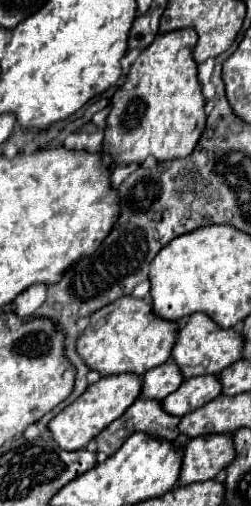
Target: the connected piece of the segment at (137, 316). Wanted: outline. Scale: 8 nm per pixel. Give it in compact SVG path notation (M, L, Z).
M127 295L91 315L91 325L87 325L77 341L77 353L91 369L103 375L135 373L143 377L149 369L163 365L171 357L177 331L179 325L157 317L149 301Z

